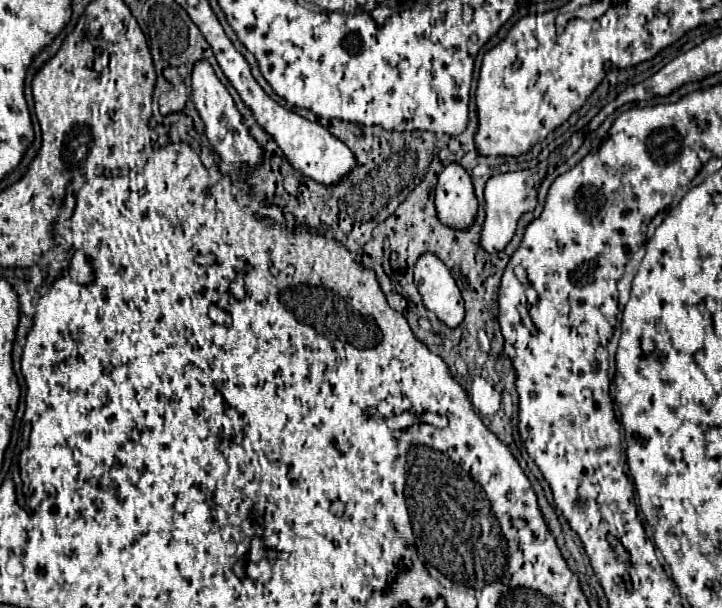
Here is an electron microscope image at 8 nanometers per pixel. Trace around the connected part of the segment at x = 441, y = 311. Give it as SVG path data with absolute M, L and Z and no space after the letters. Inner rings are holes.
M426 253L422 255L418 261L416 261L416 267L414 267L414 281L418 285L418 291L422 295L422 301L424 301L424 307L428 311L434 311L436 317L446 323L448 327L456 329L462 319L464 319L464 299L460 295L460 289L454 281L454 277L450 275L450 271L446 269L446 265L432 253Z

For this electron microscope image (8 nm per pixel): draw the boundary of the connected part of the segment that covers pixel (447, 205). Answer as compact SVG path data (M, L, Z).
M448 165L436 185L436 211L444 225L466 229L476 217L478 201L472 179L460 165Z

